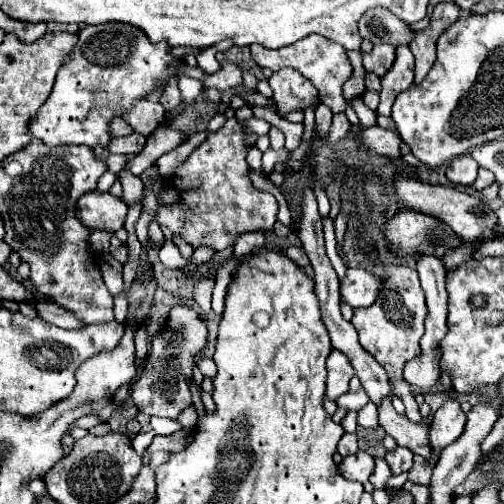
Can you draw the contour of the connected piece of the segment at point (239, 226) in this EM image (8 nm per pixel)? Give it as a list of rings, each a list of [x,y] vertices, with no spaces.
[[[236,116],[228,119],[176,168],[170,178],[170,184],[176,190],[176,202],[158,206],[152,222],[168,228],[172,236],[184,238],[194,250],[200,246],[212,250],[232,248],[236,238],[246,232],[272,230],[278,214],[278,200],[270,192],[254,188],[246,162],[246,154],[252,148],[252,144],[246,142],[248,134],[268,136],[270,128],[272,126],[260,118],[250,118],[246,124],[240,124]]]

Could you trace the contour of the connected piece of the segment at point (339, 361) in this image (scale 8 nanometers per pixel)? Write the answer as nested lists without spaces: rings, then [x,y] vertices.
[[[332,350],[328,360],[326,360],[326,368],[328,368],[328,384],[326,384],[326,398],[336,402],[338,396],[346,394],[350,390],[348,382],[354,376],[354,368],[350,366],[348,358],[340,352],[340,350]]]

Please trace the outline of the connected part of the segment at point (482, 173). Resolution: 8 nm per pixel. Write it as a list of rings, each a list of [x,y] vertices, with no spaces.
[[[480,168],[480,170],[478,170],[478,178],[476,178],[476,182],[472,184],[472,188],[474,188],[474,190],[484,190],[484,188],[490,186],[494,180],[496,180],[496,178],[494,178],[494,174],[492,174],[490,170]]]

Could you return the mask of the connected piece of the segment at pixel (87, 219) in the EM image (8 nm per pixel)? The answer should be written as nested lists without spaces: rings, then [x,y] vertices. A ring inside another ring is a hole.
[[[90,192],[78,200],[78,218],[90,230],[116,232],[124,226],[128,204],[112,194]]]

